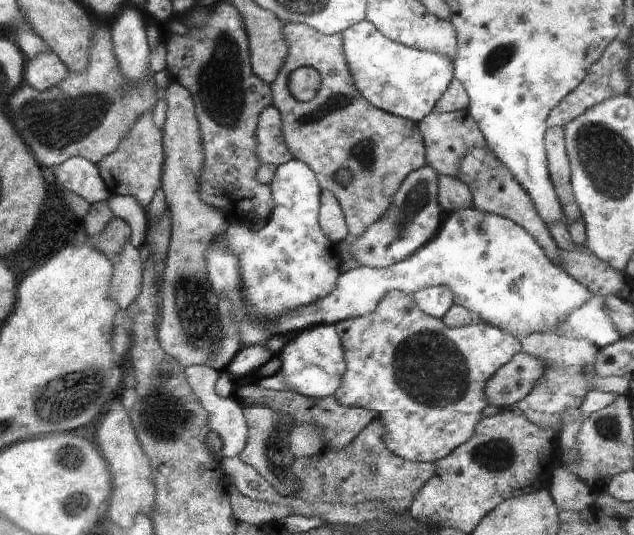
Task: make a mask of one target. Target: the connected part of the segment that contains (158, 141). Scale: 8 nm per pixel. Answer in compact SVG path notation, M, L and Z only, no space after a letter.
M153 112L143 115L134 124L130 133L121 141L119 148L114 153L104 156L96 164L99 176L112 196L133 196L145 212L149 210L156 188L160 187L160 174L164 159L162 129L158 130L154 126L152 114Z

